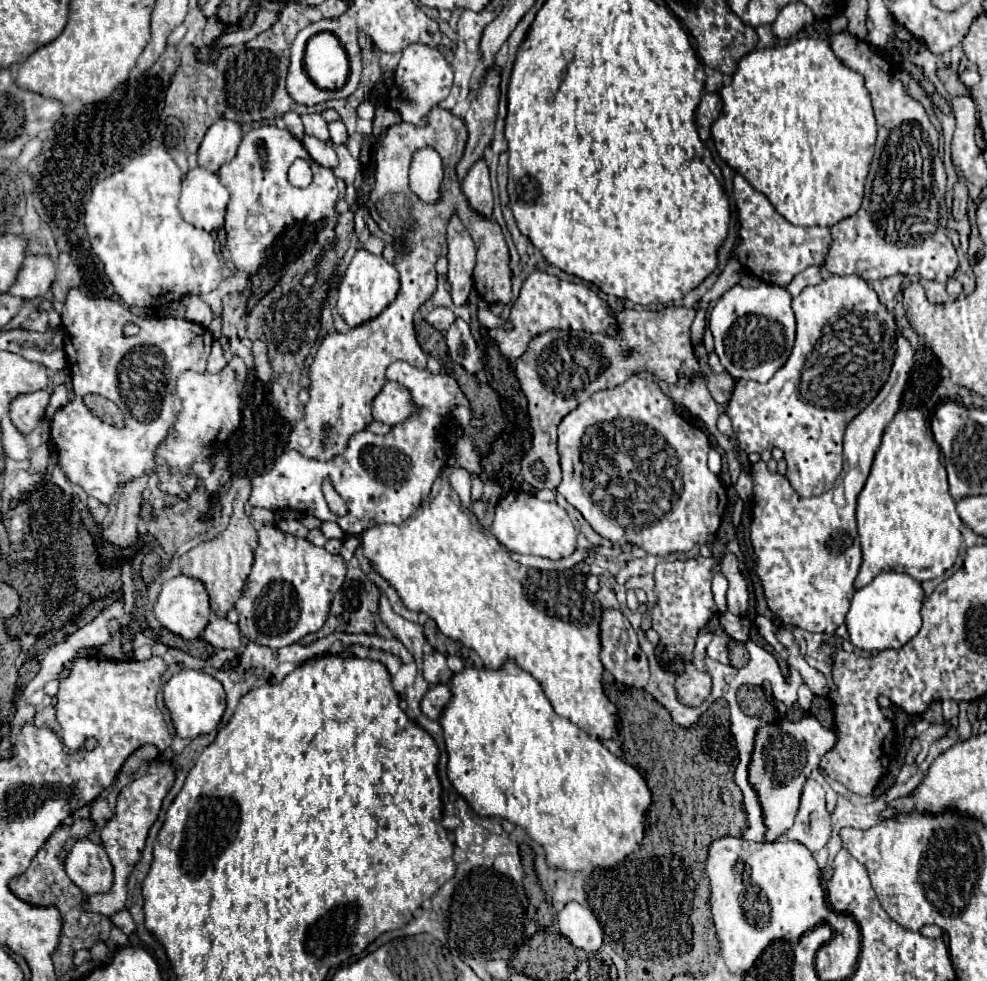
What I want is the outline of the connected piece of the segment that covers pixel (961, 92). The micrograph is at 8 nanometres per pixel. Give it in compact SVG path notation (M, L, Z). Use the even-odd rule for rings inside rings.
M940 70L938 76L942 78L942 82L944 82L950 96L966 96L968 94L968 88L964 88L960 78L956 78L950 70Z

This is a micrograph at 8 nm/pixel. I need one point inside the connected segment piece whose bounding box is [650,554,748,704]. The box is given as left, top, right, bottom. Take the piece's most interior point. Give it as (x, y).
(685, 603)

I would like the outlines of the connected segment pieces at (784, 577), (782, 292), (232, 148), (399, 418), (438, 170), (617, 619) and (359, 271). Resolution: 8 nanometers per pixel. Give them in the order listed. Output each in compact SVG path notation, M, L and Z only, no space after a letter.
M896 332L896 358L890 376L876 398L848 424L844 433L843 468L832 490L814 496L798 496L790 482L780 474L770 474L760 460L752 464L754 510L750 540L756 556L754 572L758 574L768 608L780 616L786 626L798 626L812 634L834 632L844 624L850 600L856 592L854 580L862 564L862 550L856 532L856 498L868 478L874 452L880 438L900 408L900 398L914 364L914 350L904 334Z
M760 282L754 288L744 288L744 286L736 284L716 302L716 306L710 312L708 328L716 342L716 356L720 358L722 366L726 368L726 372L730 376L756 380L756 382L768 382L774 376L774 372L788 360L792 346L794 346L794 328L796 328L790 300L792 300L792 296L788 294L786 288Z
M216 120L198 150L198 164L210 172L218 172L218 168L230 162L242 140L242 124L232 120Z
M386 382L382 392L374 398L372 414L384 424L400 424L406 418L412 418L418 412L418 406L412 402L410 392L398 382Z
M422 150L410 166L410 188L424 202L436 202L442 182L442 158L436 150Z
M604 608L602 618L600 618L600 660L604 668L622 684L632 686L632 688L644 688L648 682L648 658L638 646L636 632L632 630L628 618L614 608Z
M358 250L348 264L348 270L338 288L338 314L346 320L350 328L360 326L370 318L376 318L396 298L398 288L398 272L392 264L388 264L382 256L370 254L368 250Z

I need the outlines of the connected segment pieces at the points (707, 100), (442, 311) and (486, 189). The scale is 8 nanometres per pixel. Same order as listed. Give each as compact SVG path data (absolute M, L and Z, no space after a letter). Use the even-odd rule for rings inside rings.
M706 92L702 96L700 106L696 108L696 128L700 132L700 138L704 138L704 136L710 134L710 126L716 120L720 108L722 108L722 102L720 102L720 96L718 94Z
M440 306L440 308L434 308L434 310L426 316L426 320L428 320L438 332L446 332L446 330L452 326L452 322L456 320L456 316L454 316L454 312L452 312L450 308Z
M484 160L476 162L468 176L462 182L462 194L468 200L470 210L478 212L484 218L492 218L492 188L490 188L490 176L488 166Z

